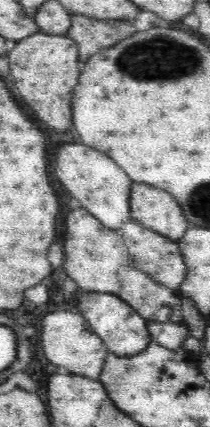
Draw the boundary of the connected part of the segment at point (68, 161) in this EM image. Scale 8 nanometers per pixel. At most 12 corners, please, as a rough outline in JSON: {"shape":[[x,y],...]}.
{"shape":[[85,145],[55,153],[55,177],[105,227],[130,216],[131,179]]}

